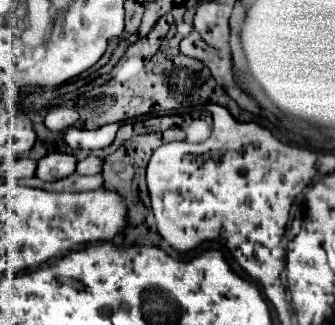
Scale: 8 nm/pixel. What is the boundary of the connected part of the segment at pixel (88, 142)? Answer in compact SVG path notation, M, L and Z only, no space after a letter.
M107 124L97 130L77 130L71 128L65 132L65 142L71 148L83 148L83 150L97 150L105 148L115 140L115 134L121 124Z

